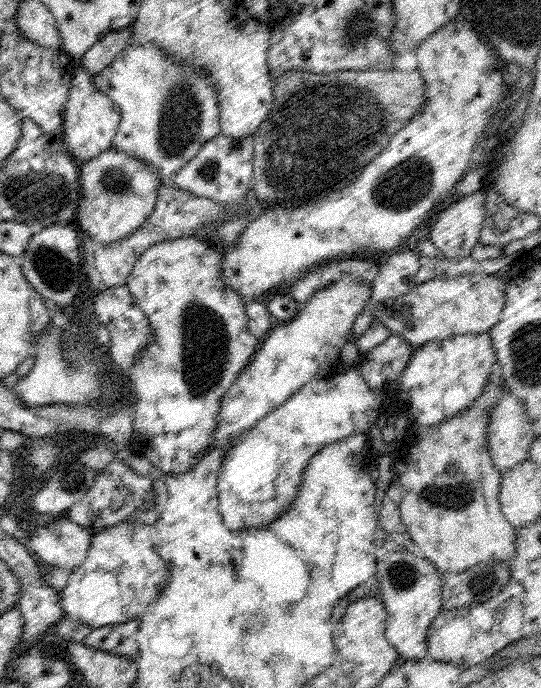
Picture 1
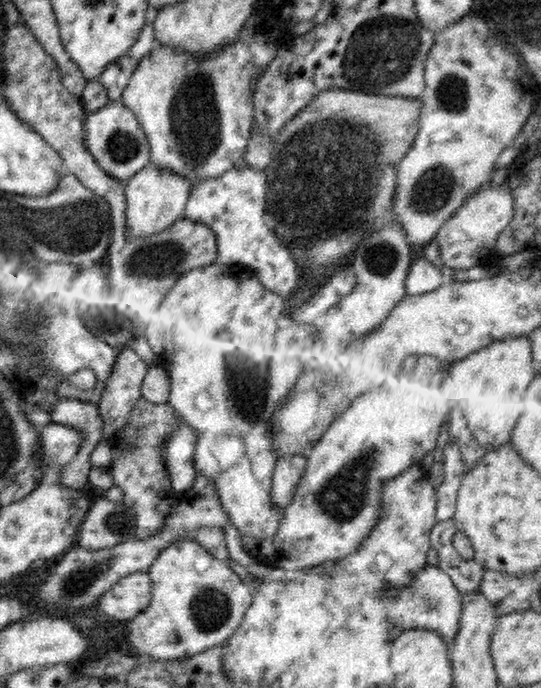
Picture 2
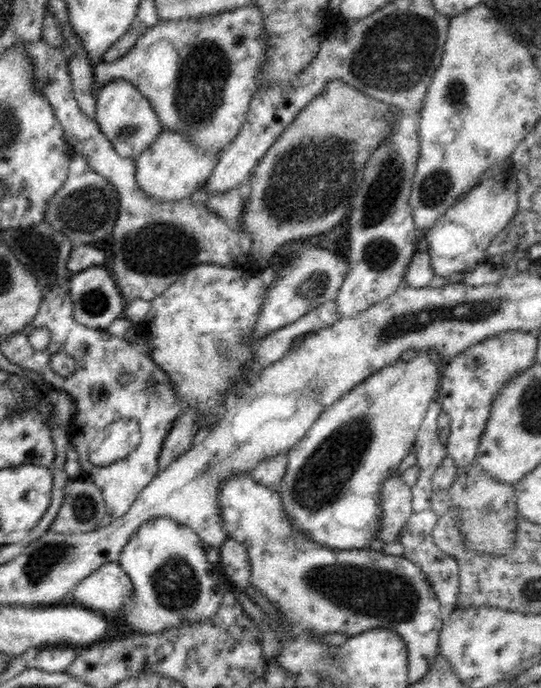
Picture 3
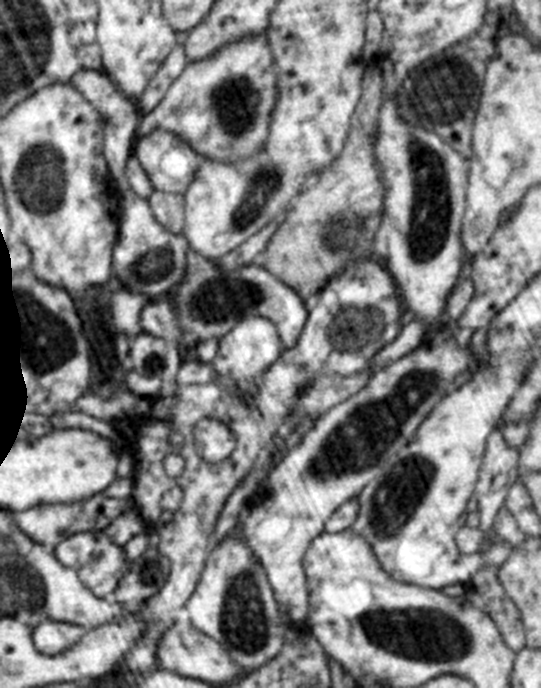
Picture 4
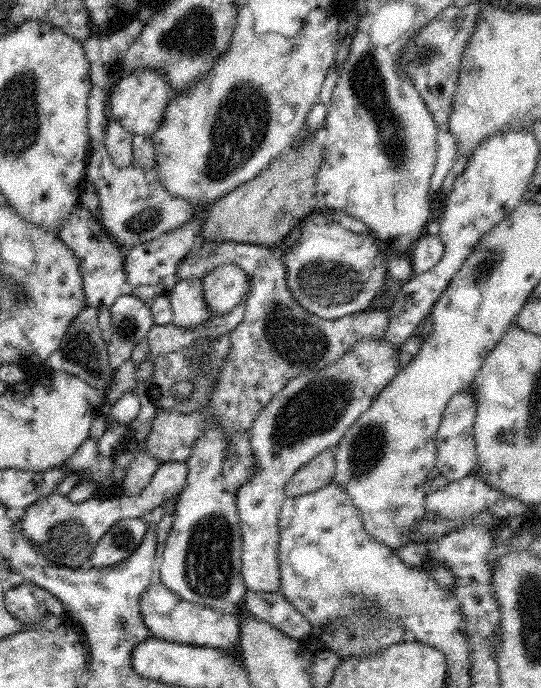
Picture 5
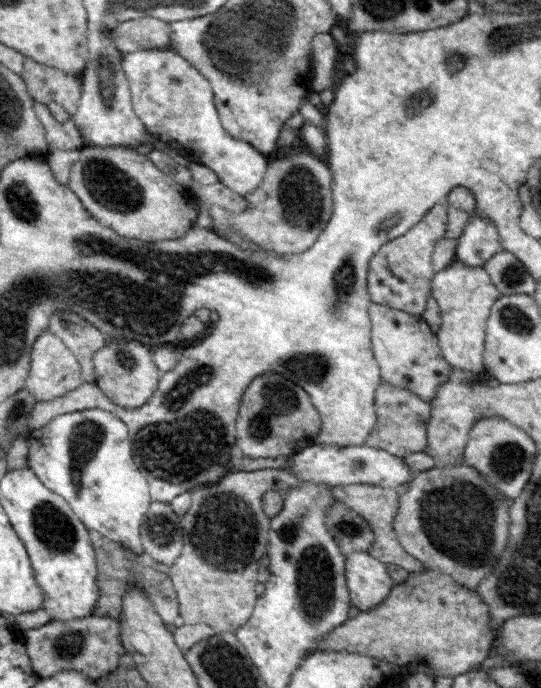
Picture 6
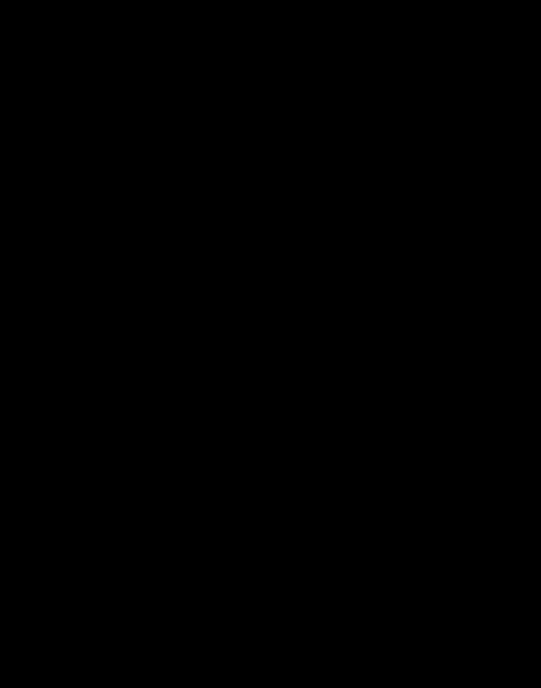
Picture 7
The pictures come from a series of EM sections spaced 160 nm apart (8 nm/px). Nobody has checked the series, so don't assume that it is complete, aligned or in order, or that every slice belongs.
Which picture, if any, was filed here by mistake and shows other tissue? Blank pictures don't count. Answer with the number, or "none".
6

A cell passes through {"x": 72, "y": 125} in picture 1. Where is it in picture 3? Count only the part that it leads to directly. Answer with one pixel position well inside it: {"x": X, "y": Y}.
{"x": 127, "y": 119}

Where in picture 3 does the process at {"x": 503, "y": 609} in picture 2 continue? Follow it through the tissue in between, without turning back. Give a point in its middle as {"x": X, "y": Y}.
{"x": 527, "y": 582}

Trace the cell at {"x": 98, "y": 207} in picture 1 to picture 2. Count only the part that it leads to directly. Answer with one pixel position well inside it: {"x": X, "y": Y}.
{"x": 156, "y": 198}

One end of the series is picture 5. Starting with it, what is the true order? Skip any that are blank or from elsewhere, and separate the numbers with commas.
5, 4, 3, 2, 1

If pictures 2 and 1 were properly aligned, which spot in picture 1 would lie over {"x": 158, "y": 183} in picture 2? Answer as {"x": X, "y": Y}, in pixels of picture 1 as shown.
{"x": 141, "y": 152}

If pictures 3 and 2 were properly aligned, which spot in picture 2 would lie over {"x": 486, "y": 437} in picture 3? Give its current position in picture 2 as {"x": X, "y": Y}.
{"x": 514, "y": 438}

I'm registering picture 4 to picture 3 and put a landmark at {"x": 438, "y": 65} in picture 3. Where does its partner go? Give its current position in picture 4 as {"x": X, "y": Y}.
{"x": 472, "y": 103}

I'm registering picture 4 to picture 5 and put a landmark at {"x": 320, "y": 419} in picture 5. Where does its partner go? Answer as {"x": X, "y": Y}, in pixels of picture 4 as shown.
{"x": 356, "y": 458}

